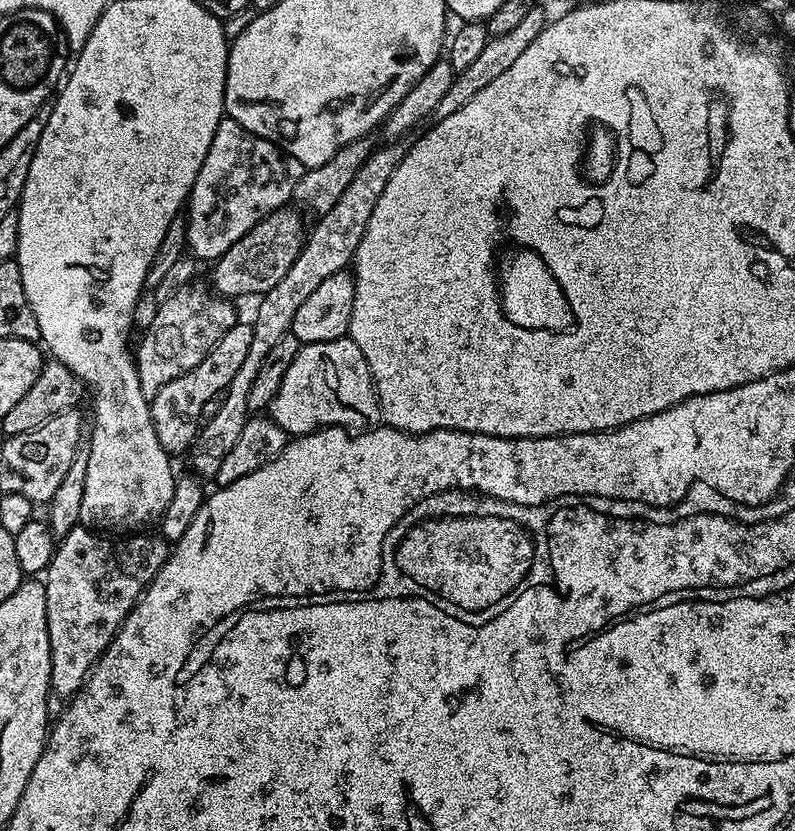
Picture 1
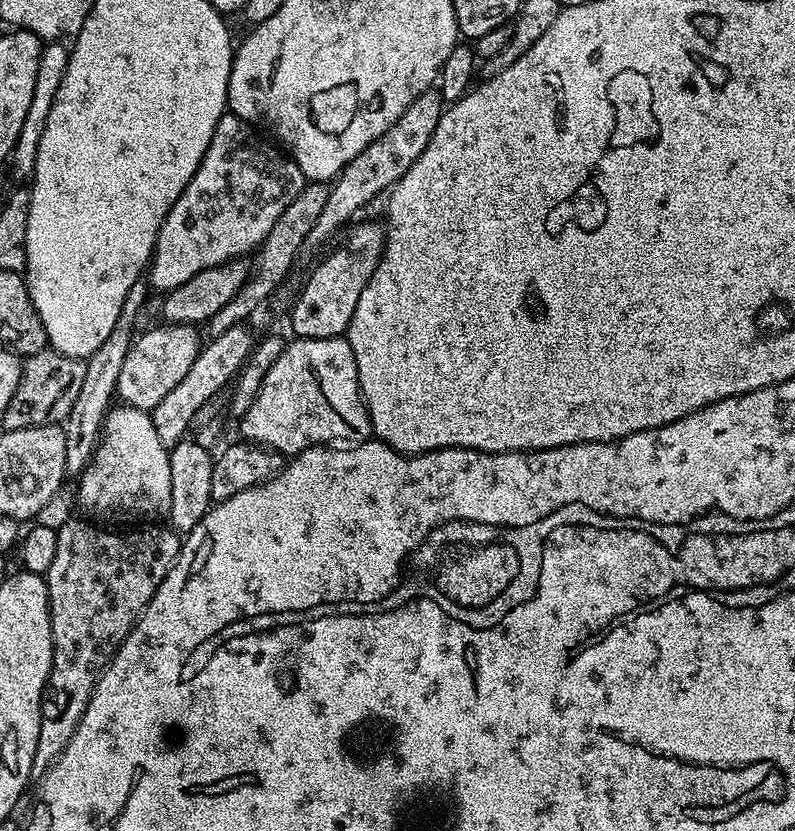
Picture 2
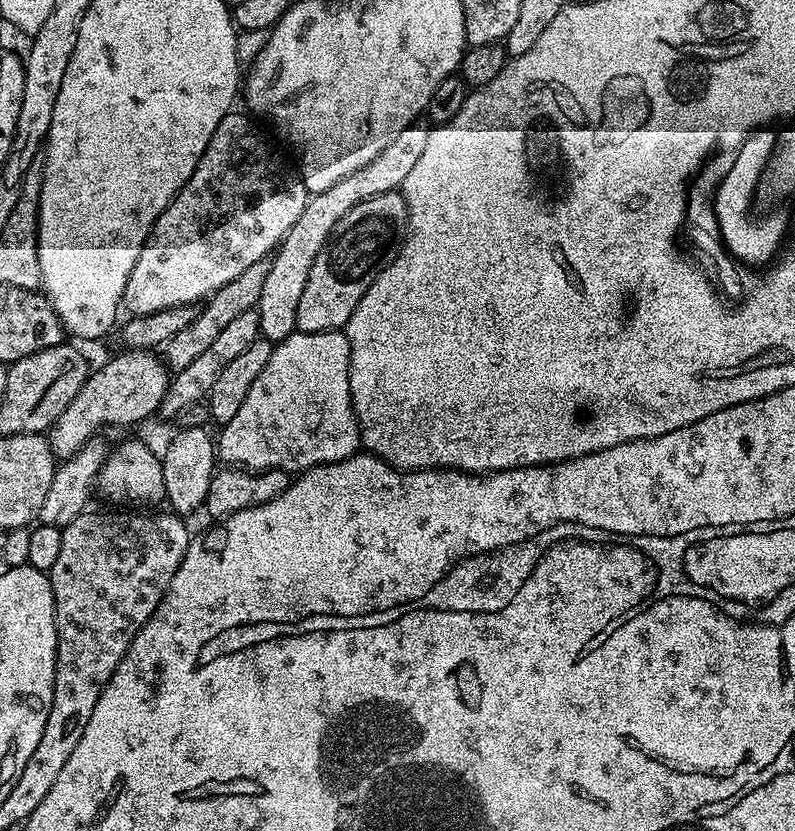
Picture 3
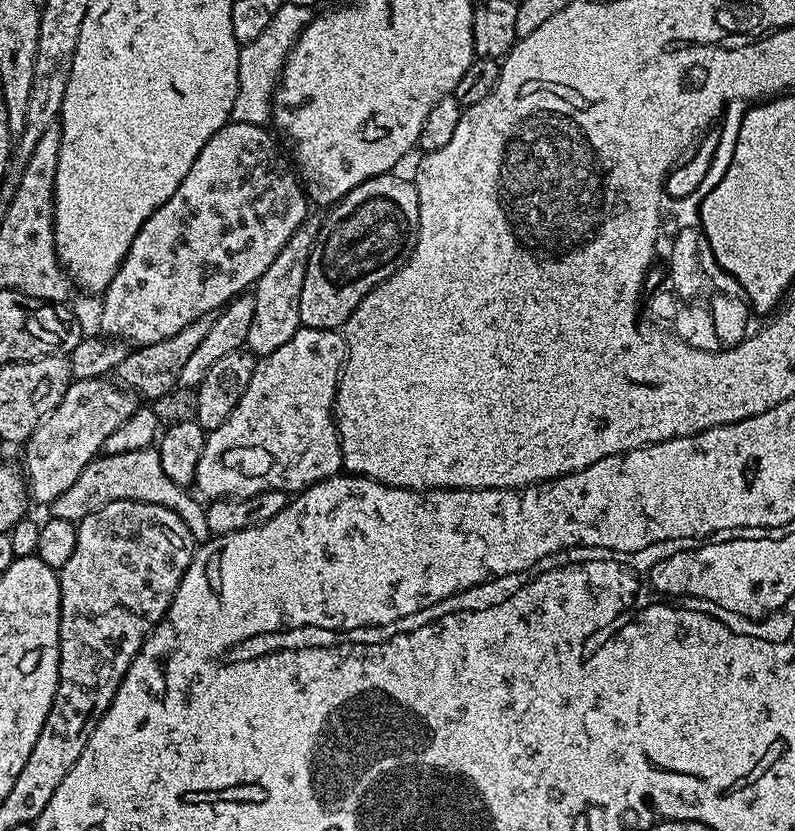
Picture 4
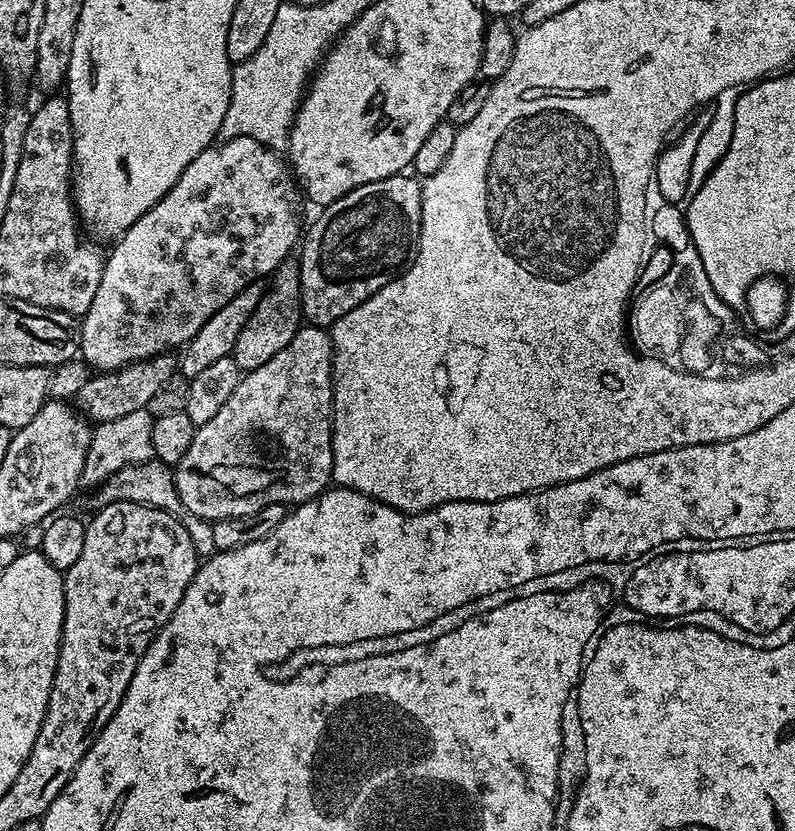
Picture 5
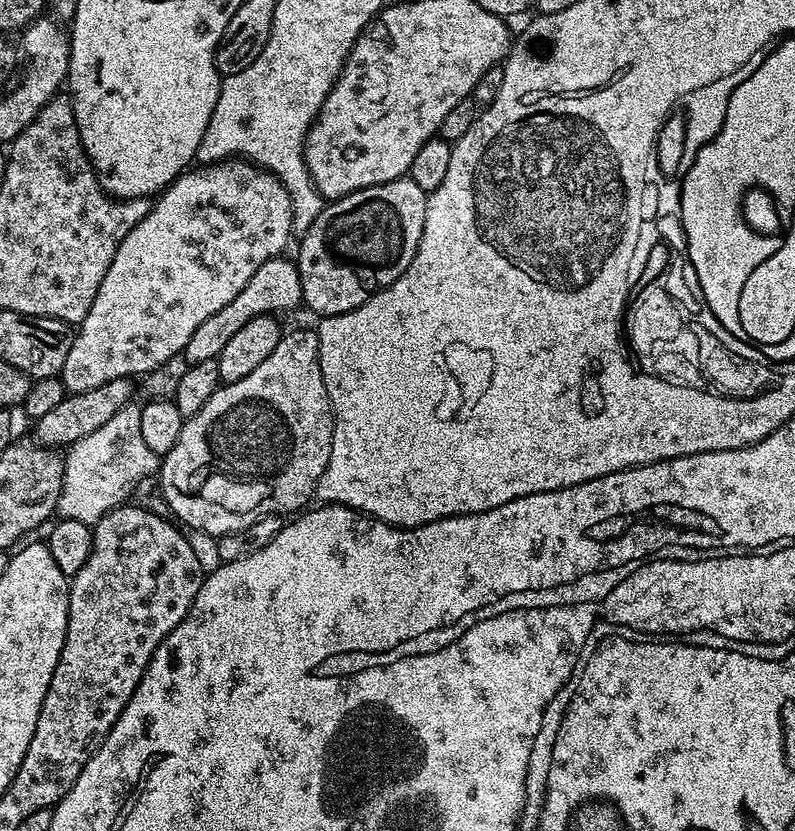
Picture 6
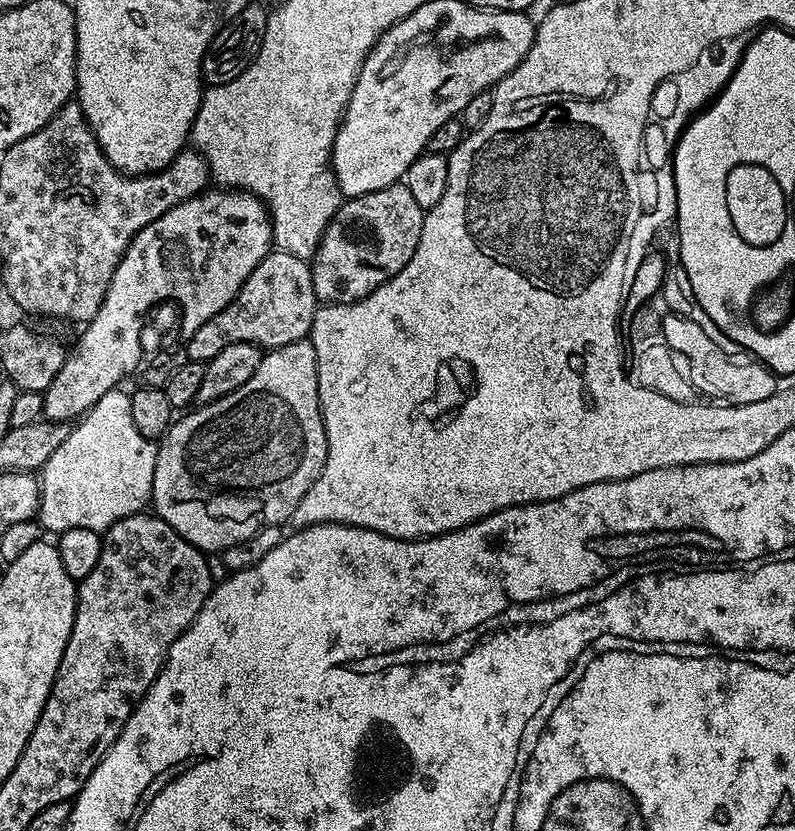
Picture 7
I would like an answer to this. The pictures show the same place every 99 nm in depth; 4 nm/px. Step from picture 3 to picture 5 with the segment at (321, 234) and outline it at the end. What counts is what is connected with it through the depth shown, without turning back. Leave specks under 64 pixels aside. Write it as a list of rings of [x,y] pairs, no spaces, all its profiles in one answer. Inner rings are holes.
[[[289,258],[272,273],[270,283],[264,289],[264,296],[258,302],[254,314],[242,326],[242,334],[238,334],[238,342],[234,342],[231,356],[238,362],[241,373],[253,372],[262,366],[262,362],[270,362],[290,338],[302,327],[300,310],[300,266],[295,259]]]

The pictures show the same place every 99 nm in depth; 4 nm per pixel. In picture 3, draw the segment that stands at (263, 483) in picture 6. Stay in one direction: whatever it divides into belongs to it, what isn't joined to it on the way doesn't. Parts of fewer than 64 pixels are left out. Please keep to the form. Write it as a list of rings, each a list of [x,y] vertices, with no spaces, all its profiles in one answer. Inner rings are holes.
[[[294,331],[279,341],[273,347],[270,354],[270,362],[266,362],[266,366],[262,369],[262,374],[258,374],[254,386],[250,386],[250,390],[246,393],[246,402],[242,402],[242,406],[238,409],[238,414],[234,414],[234,418],[230,418],[230,422],[226,422],[218,432],[218,456],[225,465],[235,466],[238,468],[247,468],[253,472],[261,472],[262,470],[270,470],[277,468],[283,472],[299,474],[307,472],[310,468],[317,468],[320,464],[329,464],[330,462],[338,462],[345,460],[351,456],[357,455],[361,451],[360,443],[360,423],[356,421],[356,411],[352,408],[352,395],[350,394],[350,374],[352,373],[352,347],[348,345],[348,337],[343,331],[334,332],[298,332]]]

